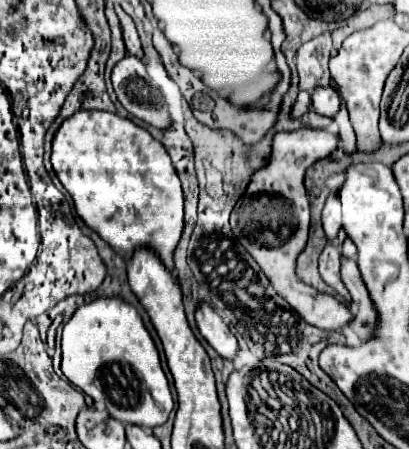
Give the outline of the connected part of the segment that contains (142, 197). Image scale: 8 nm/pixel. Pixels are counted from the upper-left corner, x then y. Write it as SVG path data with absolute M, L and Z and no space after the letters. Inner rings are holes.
M80 111L60 125L52 143L52 167L56 177L70 193L78 217L124 261L130 261L138 249L148 247L162 259L168 271L178 277L174 267L174 249L178 247L184 231L184 199L172 161L164 145L156 141L144 127L136 125L134 121L106 119L106 111Z

